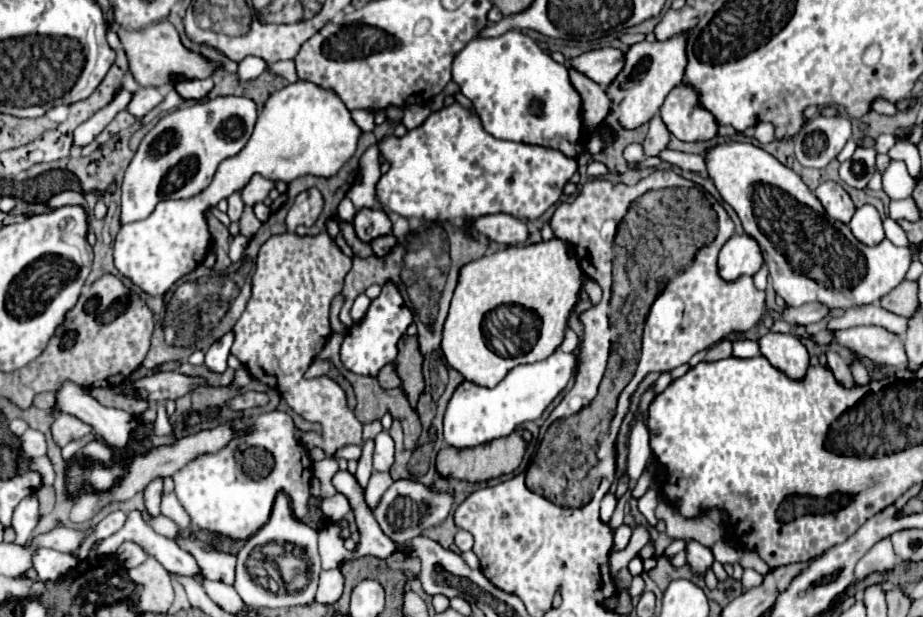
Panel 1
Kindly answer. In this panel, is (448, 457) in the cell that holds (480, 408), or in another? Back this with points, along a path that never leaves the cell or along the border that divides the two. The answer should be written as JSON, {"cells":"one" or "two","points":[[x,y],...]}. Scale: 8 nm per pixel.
{"cells":"two","points":[[446,445],[455,448],[474,448],[478,445],[489,443],[494,439],[510,436],[510,433],[513,433],[520,426]]}

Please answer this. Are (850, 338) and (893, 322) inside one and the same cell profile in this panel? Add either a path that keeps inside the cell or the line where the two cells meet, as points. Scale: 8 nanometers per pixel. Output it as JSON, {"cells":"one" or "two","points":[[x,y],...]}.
{"cells":"two","points":[[833,331],[877,325],[885,327],[903,338]]}

